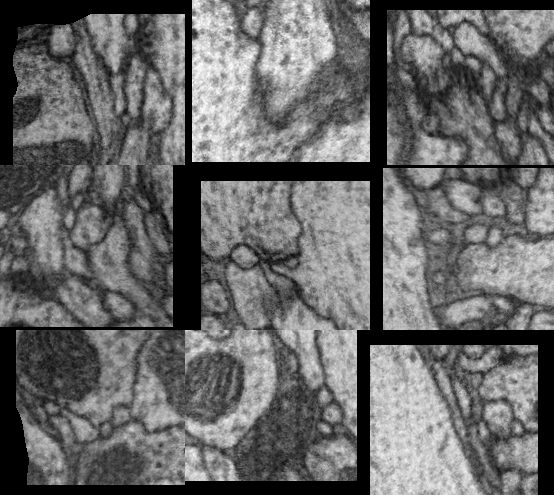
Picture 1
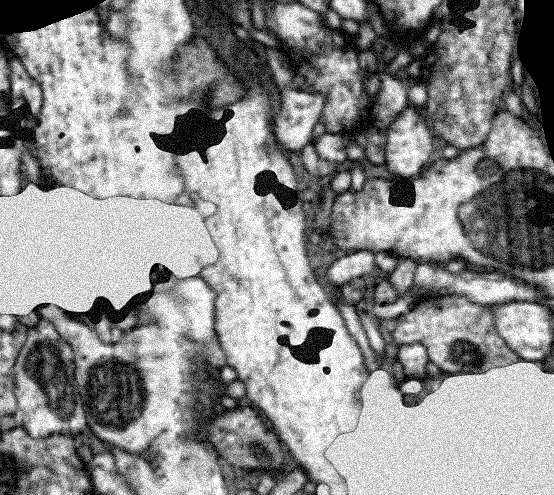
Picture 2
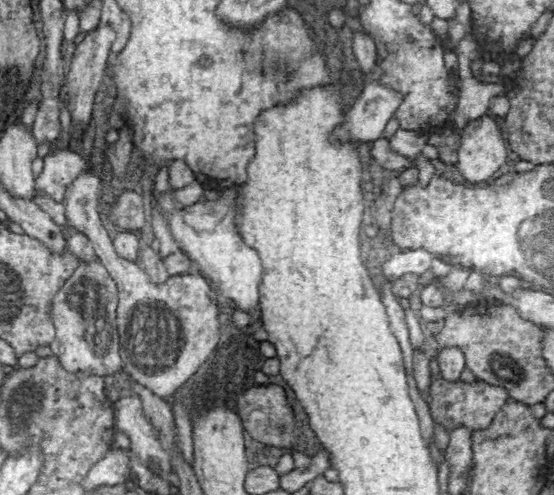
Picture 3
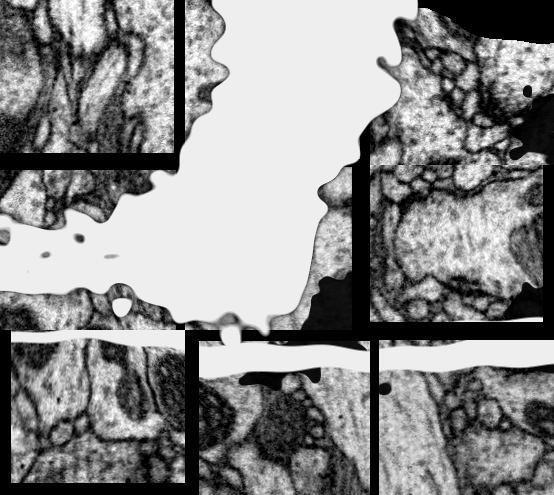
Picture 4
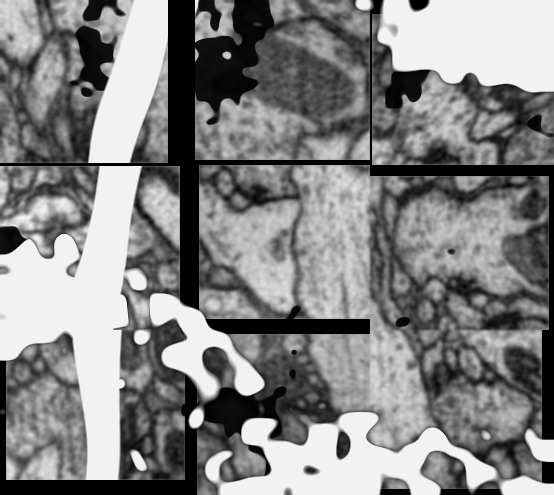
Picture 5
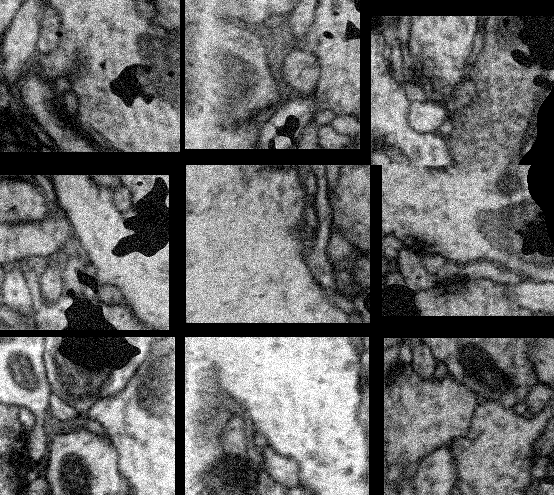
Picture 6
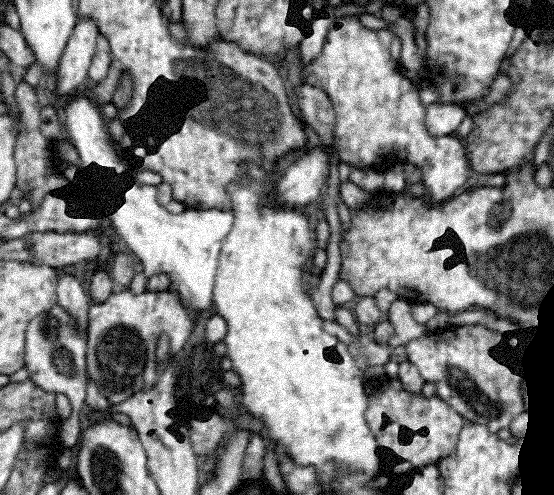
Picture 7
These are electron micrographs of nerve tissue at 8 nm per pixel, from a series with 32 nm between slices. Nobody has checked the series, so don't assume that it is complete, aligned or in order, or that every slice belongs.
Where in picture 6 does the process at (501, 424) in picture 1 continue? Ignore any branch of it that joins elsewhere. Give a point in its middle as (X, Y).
(423, 362)

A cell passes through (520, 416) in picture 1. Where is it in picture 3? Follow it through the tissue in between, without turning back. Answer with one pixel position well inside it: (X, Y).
(502, 349)

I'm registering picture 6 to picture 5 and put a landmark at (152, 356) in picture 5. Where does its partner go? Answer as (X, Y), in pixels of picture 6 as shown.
(51, 377)

